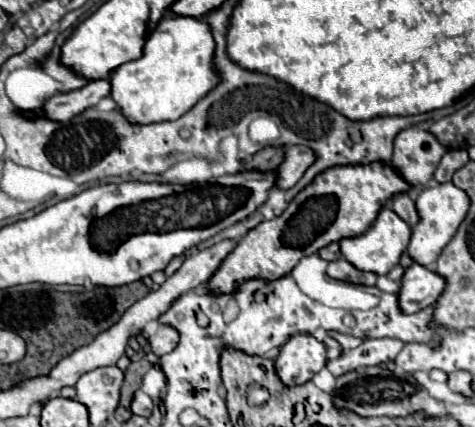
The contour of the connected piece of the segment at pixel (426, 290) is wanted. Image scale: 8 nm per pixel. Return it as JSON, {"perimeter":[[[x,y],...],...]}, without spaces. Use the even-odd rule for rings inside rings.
{"perimeter":[[[414,263],[406,269],[400,287],[400,307],[404,313],[416,313],[434,305],[446,287],[446,279],[436,271]]]}

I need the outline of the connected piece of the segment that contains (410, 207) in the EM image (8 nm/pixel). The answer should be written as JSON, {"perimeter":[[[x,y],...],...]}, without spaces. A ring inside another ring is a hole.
{"perimeter":[[[400,193],[392,199],[392,209],[400,215],[400,219],[404,219],[410,227],[414,227],[418,221],[420,221],[420,215],[416,211],[416,205],[414,201],[406,195],[406,193]]]}

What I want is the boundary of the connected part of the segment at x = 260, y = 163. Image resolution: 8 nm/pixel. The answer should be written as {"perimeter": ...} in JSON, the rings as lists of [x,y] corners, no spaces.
{"perimeter":[[[264,147],[260,149],[248,163],[244,163],[244,169],[258,169],[258,171],[272,171],[284,161],[284,147]]]}

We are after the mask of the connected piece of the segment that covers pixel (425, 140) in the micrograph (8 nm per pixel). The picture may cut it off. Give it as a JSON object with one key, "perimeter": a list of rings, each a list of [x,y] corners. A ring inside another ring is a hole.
{"perimeter":[[[408,127],[394,139],[392,165],[404,175],[404,179],[416,189],[424,189],[446,153],[446,147],[426,129]]]}

